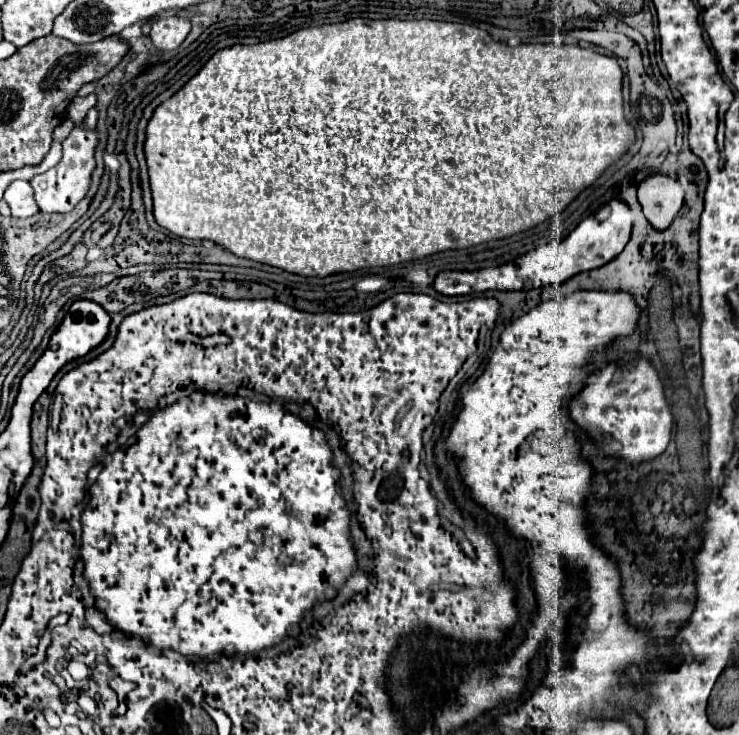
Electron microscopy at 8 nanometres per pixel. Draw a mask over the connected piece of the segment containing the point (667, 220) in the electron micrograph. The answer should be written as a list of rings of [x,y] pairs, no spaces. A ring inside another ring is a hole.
[[[667,174],[647,176],[637,186],[637,198],[643,206],[643,214],[657,230],[665,230],[671,224],[683,206],[683,196],[685,192],[681,184]]]

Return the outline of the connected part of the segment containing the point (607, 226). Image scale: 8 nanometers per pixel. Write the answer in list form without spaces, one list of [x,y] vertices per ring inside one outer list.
[[[611,200],[609,218],[597,220],[595,216],[589,216],[561,242],[539,246],[519,256],[515,262],[507,262],[495,268],[483,268],[483,270],[473,270],[473,272],[469,270],[439,272],[433,286],[439,294],[447,294],[447,296],[485,292],[485,290],[531,290],[531,288],[541,288],[541,286],[557,286],[579,272],[595,270],[611,262],[615,256],[619,256],[625,244],[629,242],[631,224],[633,224],[633,210],[621,200]]]

